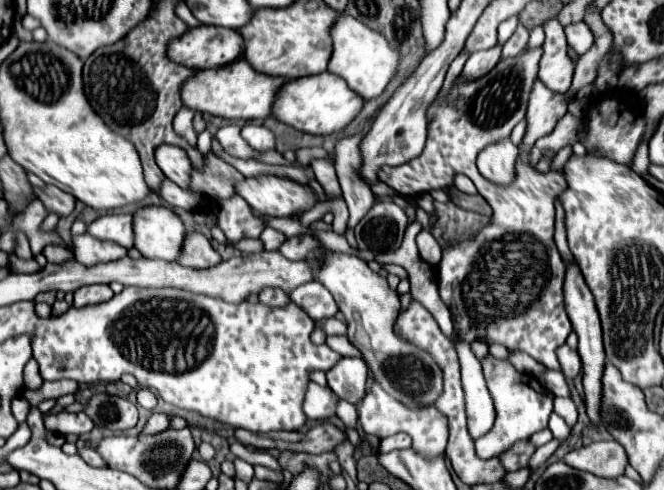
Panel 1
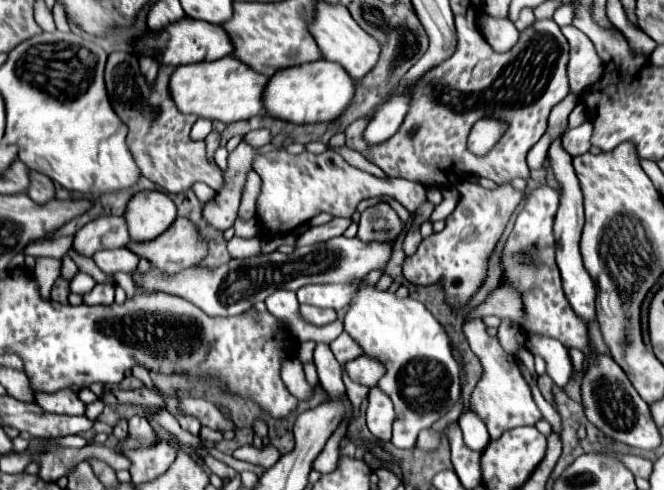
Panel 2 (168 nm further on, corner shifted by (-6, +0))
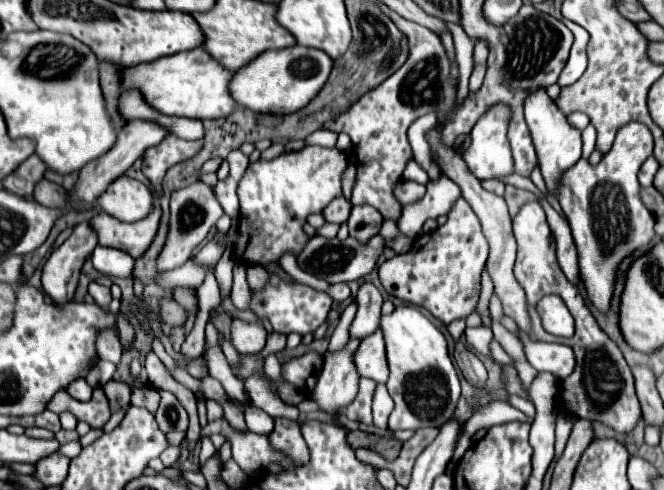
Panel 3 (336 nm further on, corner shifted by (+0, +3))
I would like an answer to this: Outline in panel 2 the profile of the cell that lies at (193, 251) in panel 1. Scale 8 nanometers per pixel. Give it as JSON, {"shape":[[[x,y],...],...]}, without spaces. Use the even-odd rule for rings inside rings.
{"shape":[[[177,217],[169,231],[149,243],[129,241],[129,249],[139,257],[147,257],[155,267],[165,273],[177,273],[187,267],[199,265],[207,257],[207,237],[189,219]]]}

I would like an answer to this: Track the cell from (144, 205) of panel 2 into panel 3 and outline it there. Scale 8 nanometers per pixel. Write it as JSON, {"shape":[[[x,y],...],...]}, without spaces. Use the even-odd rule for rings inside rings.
{"shape":[[[119,176],[97,198],[97,206],[123,222],[135,222],[145,218],[153,208],[153,192],[139,180]]]}

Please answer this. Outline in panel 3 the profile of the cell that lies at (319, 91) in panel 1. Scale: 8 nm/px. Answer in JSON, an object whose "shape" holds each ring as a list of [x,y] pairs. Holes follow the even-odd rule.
{"shape":[[[295,44],[293,48],[269,50],[257,56],[257,60],[249,60],[245,68],[239,68],[229,82],[229,94],[237,100],[239,106],[245,106],[253,112],[269,112],[269,114],[289,114],[303,106],[307,106],[323,88],[329,78],[329,70],[333,60],[315,48],[305,48]]]}

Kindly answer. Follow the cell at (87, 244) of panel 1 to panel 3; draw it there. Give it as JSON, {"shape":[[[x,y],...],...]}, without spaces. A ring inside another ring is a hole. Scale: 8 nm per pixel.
{"shape":[[[97,246],[91,260],[93,260],[93,266],[103,276],[115,276],[115,278],[131,278],[133,276],[135,260],[133,260],[133,256],[125,254],[123,250]]]}

